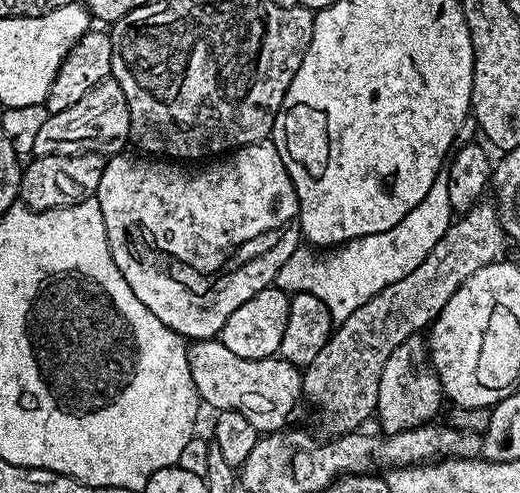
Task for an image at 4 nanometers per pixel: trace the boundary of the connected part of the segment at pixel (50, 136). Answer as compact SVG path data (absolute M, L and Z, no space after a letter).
M110 77L91 89L75 105L50 115L35 137L33 155L80 155L96 153L112 157L126 150L129 138L129 110L123 89Z

